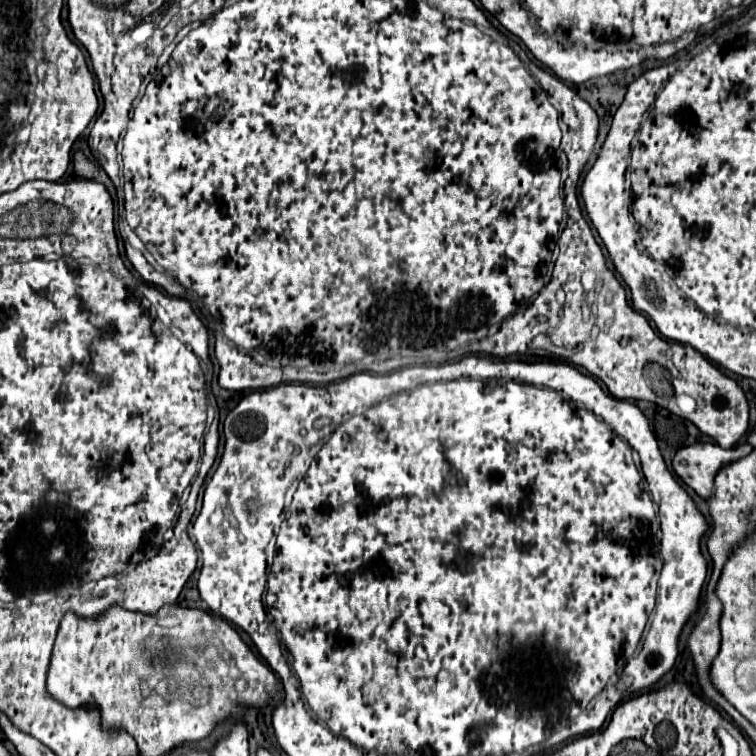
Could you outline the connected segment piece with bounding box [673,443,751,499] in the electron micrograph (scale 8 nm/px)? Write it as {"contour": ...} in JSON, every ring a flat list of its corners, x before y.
{"contour":[[693,443,679,449,673,457,673,469,697,495,707,499,713,491,713,475,733,459,747,455,751,451,749,443,725,449,713,443]]}

